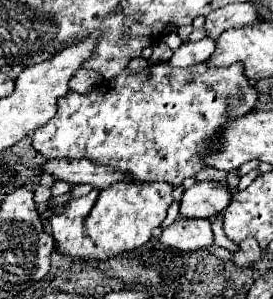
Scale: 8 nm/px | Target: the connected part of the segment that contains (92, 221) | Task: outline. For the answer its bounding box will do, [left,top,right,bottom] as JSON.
[49,183,173,261]

